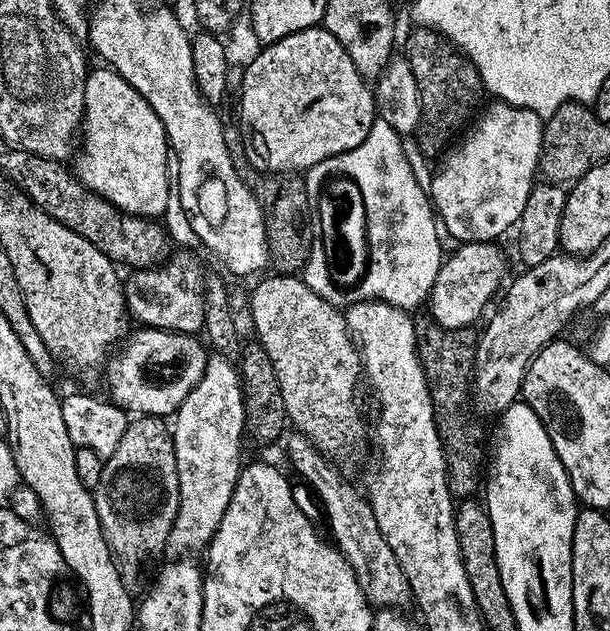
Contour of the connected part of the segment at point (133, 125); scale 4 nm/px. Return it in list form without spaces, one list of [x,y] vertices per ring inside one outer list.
[[[110,67],[92,68],[85,79],[83,100],[83,154],[74,158],[73,173],[85,188],[102,196],[125,213],[148,219],[162,218],[165,199],[169,194],[166,183],[166,157],[169,152],[165,127],[153,111],[153,107],[131,86],[122,75]]]

